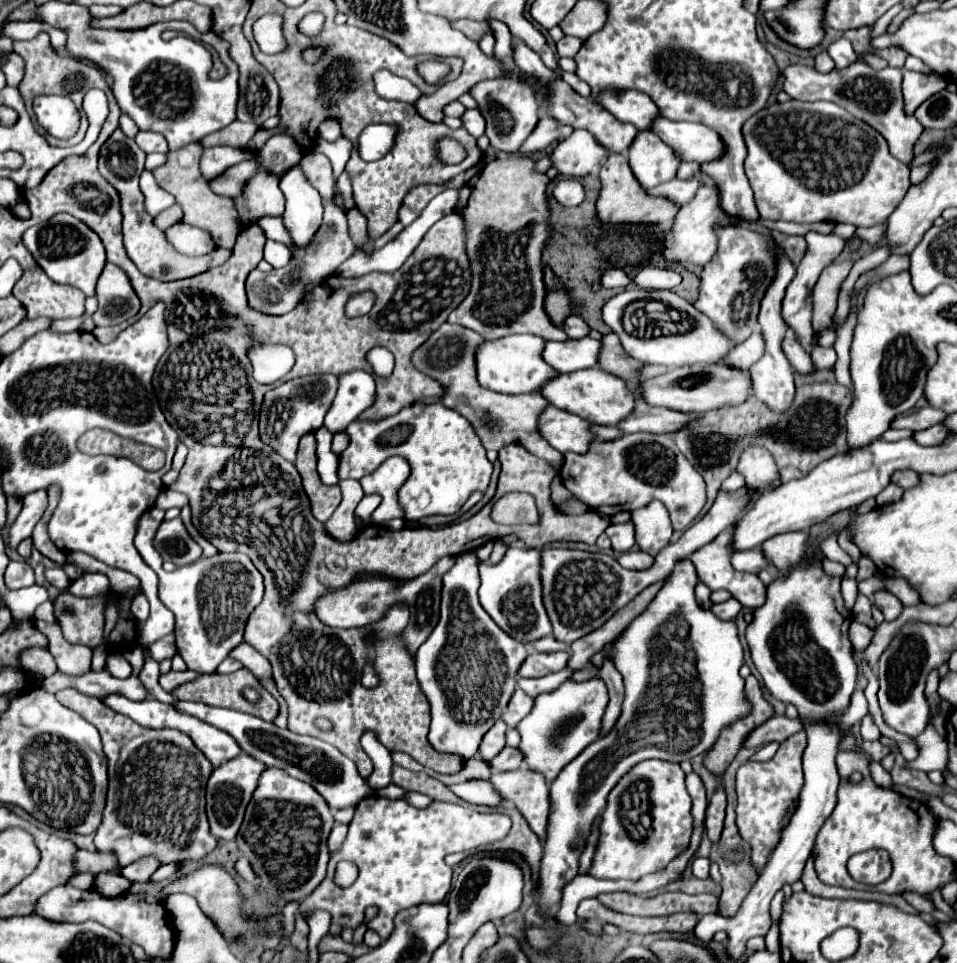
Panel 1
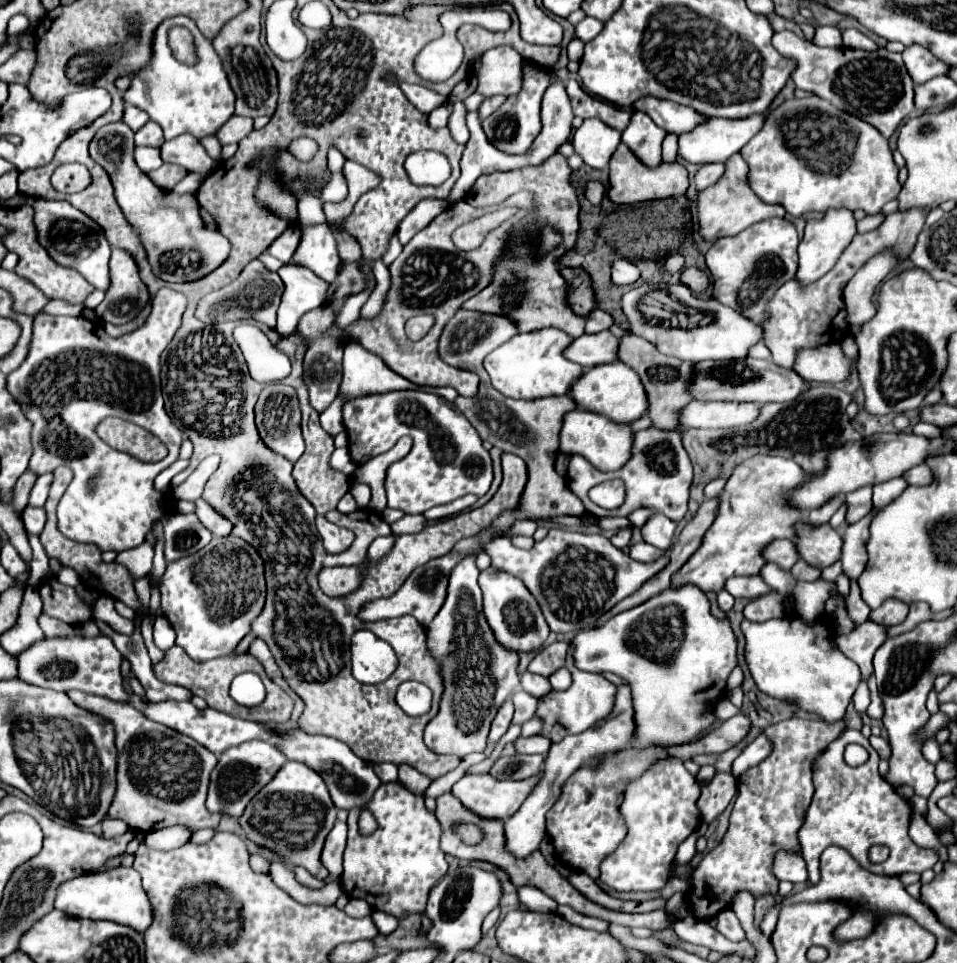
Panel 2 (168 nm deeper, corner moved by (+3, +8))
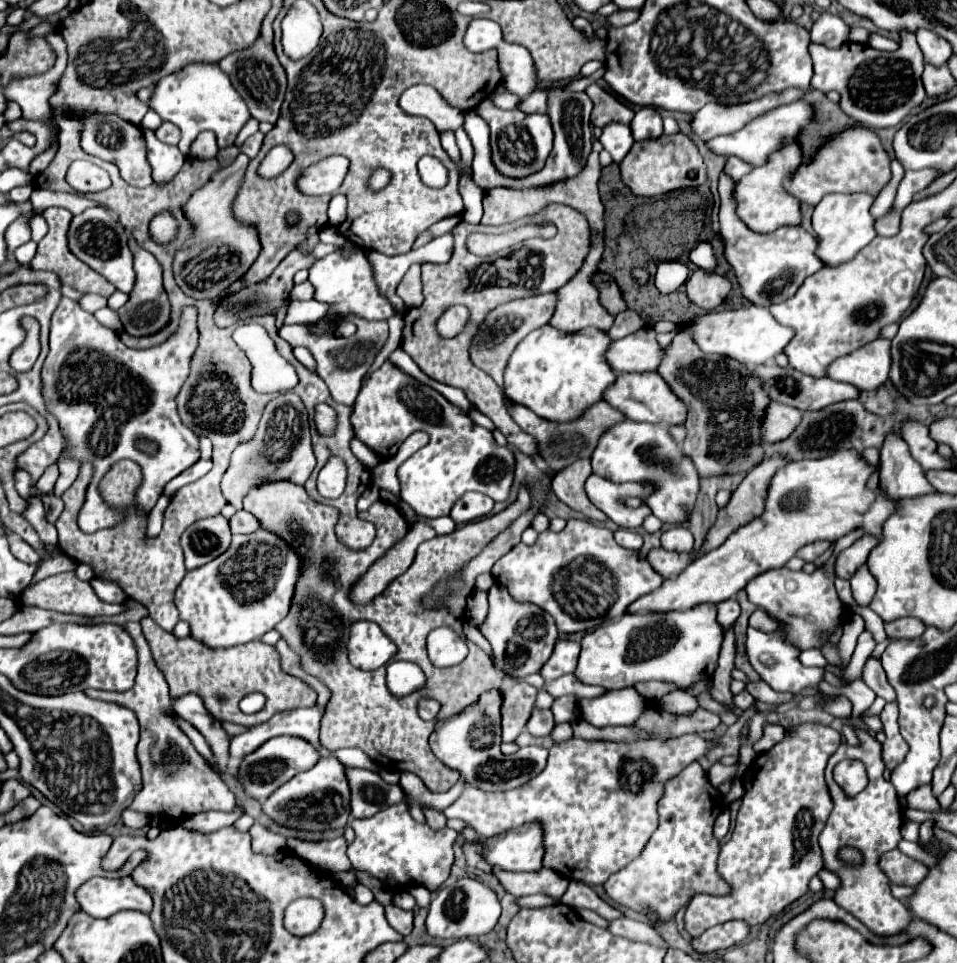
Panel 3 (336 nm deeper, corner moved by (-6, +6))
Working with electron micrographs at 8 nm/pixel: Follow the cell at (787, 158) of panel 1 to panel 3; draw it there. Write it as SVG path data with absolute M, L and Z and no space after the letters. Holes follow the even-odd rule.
M863 126L849 128L841 132L839 136L831 138L813 158L811 164L801 164L797 174L789 180L787 190L799 198L801 202L807 202L811 206L819 204L819 200L829 192L869 192L873 196L879 194L879 190L889 182L891 170L889 170L889 156L881 146L881 140L877 134Z

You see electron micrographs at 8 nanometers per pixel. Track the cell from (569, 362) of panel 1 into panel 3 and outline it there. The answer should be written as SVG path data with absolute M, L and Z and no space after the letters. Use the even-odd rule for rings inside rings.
M643 328L627 338L615 340L607 352L607 360L617 372L649 372L657 370L663 360L663 346L657 342L653 328Z

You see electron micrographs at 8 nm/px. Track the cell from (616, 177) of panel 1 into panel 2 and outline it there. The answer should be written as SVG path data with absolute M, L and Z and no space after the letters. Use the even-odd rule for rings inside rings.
M620 144L610 158L610 180L608 180L608 198L616 204L636 204L648 200L664 200L672 196L684 196L690 180L684 166L678 162L674 164L660 164L658 168L644 166L626 144Z

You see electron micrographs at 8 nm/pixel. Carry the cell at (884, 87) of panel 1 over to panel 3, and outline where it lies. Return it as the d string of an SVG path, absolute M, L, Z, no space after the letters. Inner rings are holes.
M899 32L901 42L895 52L881 52L863 44L847 42L841 48L825 48L823 44L809 44L809 54L813 58L813 78L811 88L815 90L839 90L841 108L855 120L871 128L897 126L911 108L917 108L925 98L925 88L921 82L923 72L923 52L915 40L913 32Z

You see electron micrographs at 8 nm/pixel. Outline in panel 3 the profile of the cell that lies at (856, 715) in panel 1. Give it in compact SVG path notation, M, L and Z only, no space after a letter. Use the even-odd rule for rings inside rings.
M799 724L793 728L795 728L793 736L785 736L769 752L759 754L741 778L745 796L741 802L741 810L737 814L731 842L721 846L721 854L717 862L719 874L731 884L733 892L729 896L697 894L689 902L685 910L685 930L691 934L691 938L697 938L707 928L729 920L743 920L749 926L767 922L769 918L785 910L791 902L801 898L809 890L809 880L823 868L817 836L821 834L833 808L833 800L829 796L823 772L825 772L827 760L835 754L835 750L841 744L841 734L831 726L823 726L823 724Z

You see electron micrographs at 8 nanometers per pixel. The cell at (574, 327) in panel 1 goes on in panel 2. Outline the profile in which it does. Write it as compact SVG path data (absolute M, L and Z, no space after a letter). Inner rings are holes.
M592 310L592 312L586 316L584 332L586 332L586 334L594 334L594 332L606 330L608 326L612 326L612 316L606 314L606 312L602 312L602 310Z

